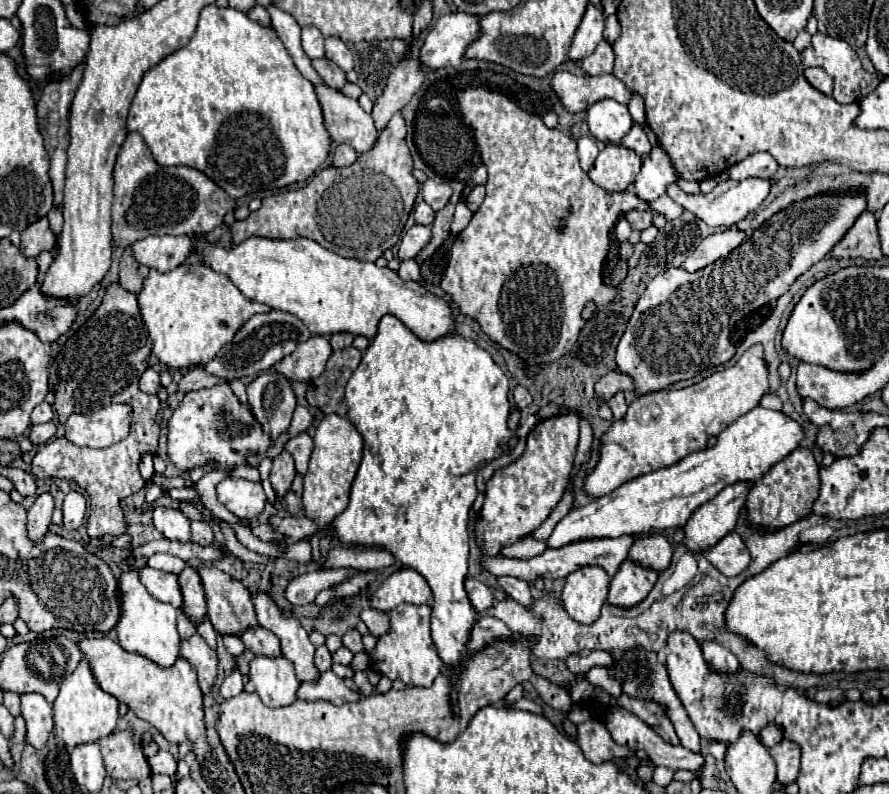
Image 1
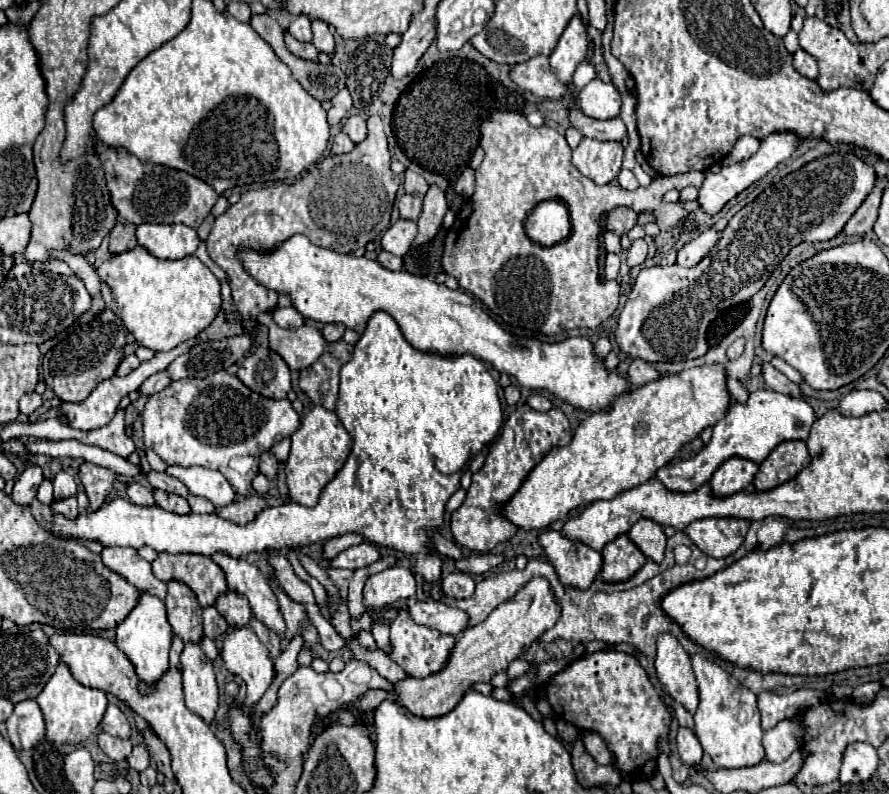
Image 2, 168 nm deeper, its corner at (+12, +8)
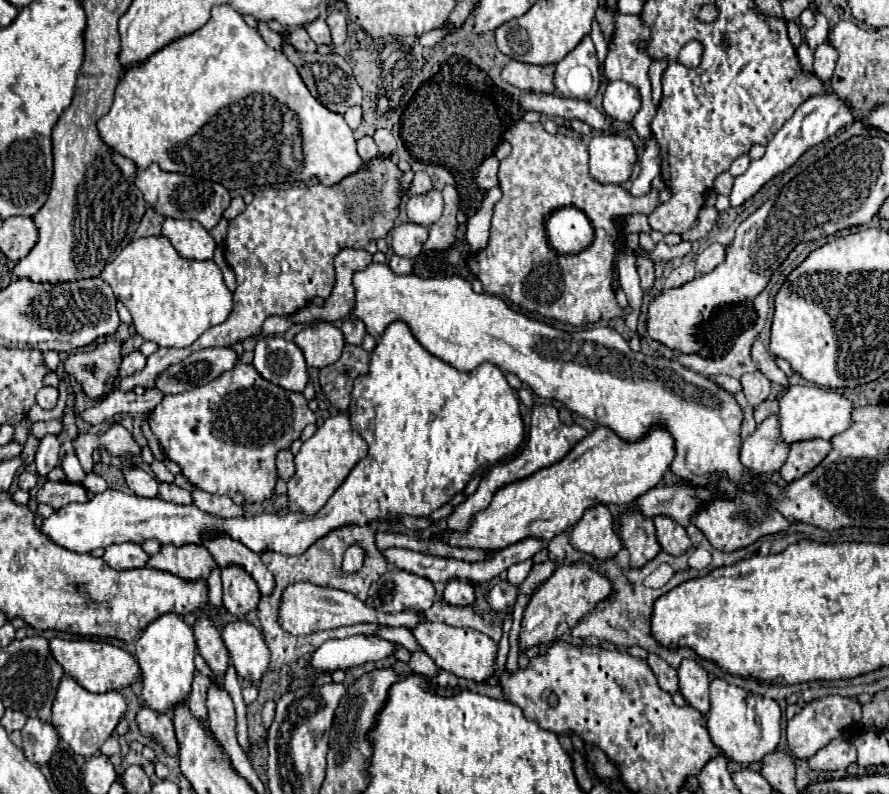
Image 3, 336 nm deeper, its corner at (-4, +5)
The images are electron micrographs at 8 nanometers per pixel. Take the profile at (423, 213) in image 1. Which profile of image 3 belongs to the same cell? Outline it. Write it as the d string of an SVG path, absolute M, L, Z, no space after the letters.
M432 189L428 193L410 197L406 203L406 215L410 223L430 227L440 219L442 207L442 193L438 189Z

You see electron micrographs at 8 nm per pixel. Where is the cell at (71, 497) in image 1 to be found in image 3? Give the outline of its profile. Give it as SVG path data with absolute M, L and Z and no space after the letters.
M66 453L64 457L62 457L62 461L60 461L60 467L62 467L62 471L66 473L66 479L68 481L72 481L72 483L82 483L82 479L84 479L84 469L80 467L80 463L78 463L78 457L74 455L74 453Z

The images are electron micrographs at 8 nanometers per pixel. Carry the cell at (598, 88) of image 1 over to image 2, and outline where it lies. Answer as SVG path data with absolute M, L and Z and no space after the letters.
M536 56L524 64L516 64L510 76L520 88L544 100L560 100L568 92L568 86L564 86L556 74L552 74L548 56Z

